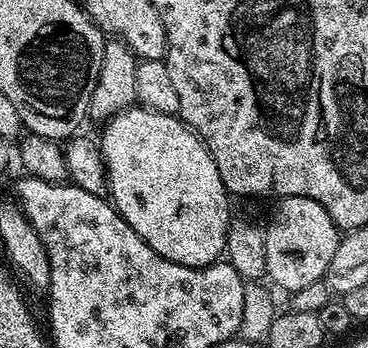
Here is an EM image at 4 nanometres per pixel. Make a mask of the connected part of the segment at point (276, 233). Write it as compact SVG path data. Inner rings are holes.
M286 196L277 204L280 205L272 221L264 228L267 279L291 294L302 290L302 286L310 286L310 282L323 280L330 258L334 258L334 250L338 250L342 232L314 198Z

